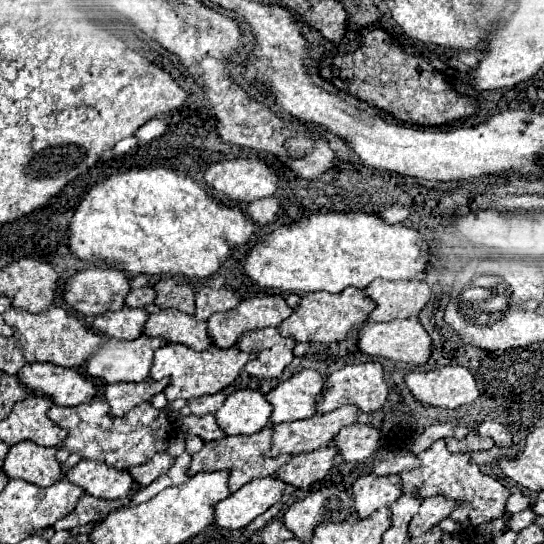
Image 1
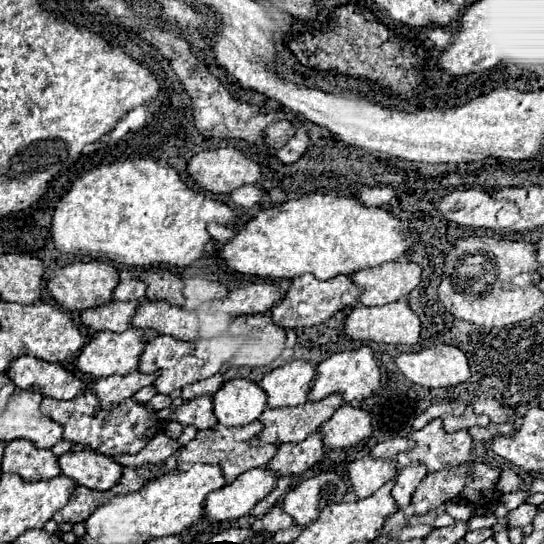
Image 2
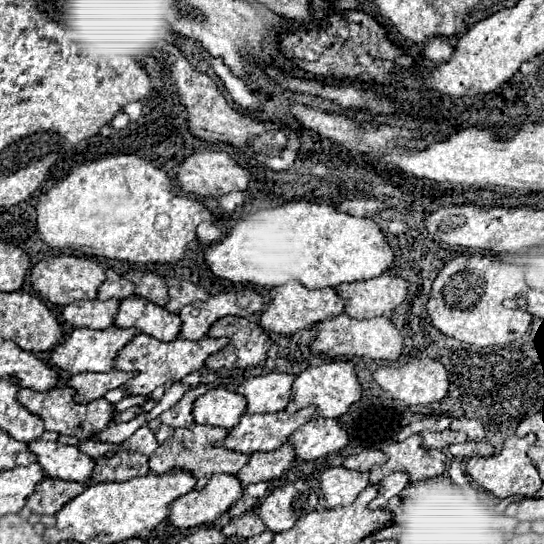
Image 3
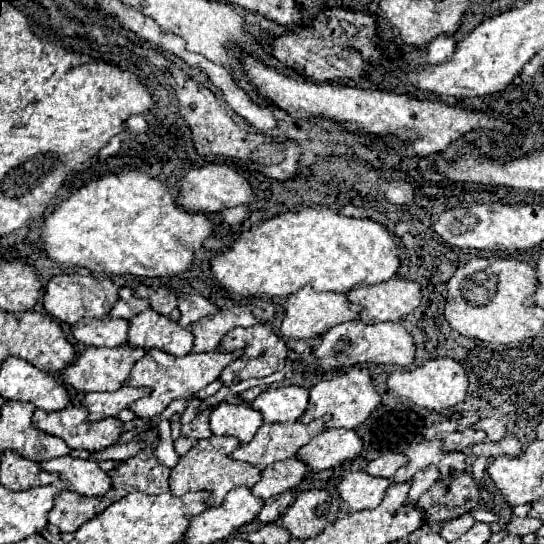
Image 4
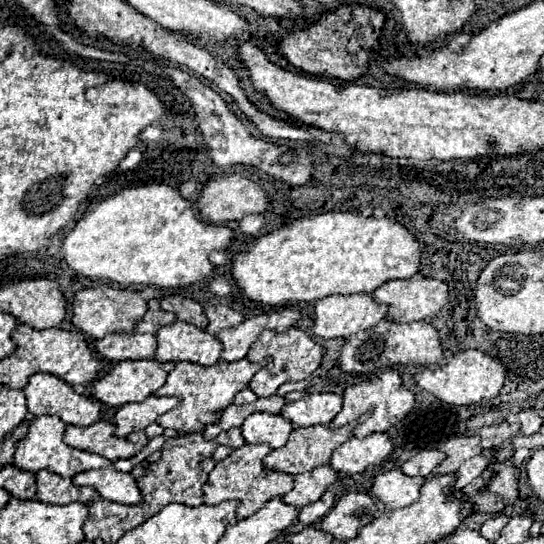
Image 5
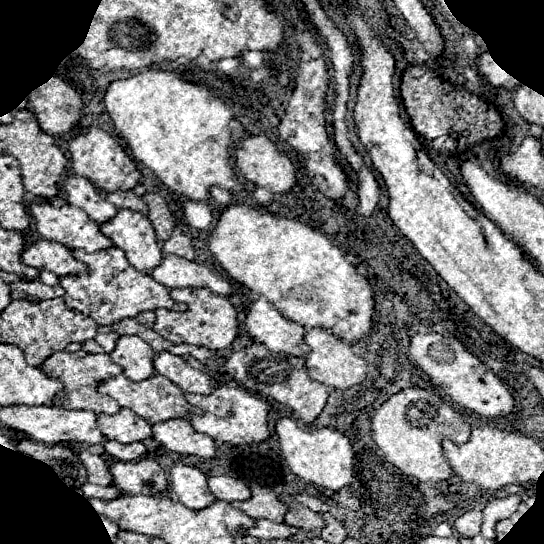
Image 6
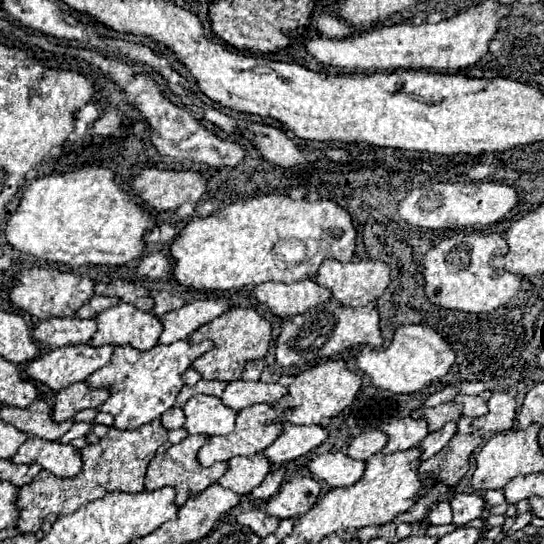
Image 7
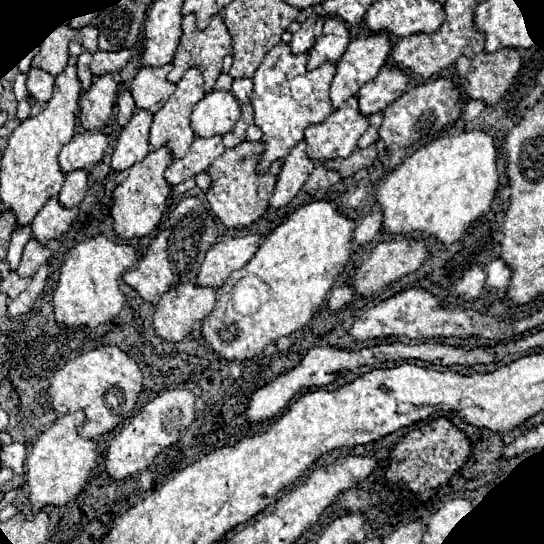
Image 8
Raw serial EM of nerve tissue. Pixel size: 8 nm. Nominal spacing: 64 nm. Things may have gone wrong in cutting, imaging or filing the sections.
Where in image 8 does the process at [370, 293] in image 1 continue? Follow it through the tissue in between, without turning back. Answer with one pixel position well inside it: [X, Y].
[175, 311]

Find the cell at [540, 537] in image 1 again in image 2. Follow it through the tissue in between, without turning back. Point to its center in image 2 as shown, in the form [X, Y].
[522, 517]

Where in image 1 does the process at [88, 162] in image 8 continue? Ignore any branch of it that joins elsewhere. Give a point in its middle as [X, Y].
[370, 492]

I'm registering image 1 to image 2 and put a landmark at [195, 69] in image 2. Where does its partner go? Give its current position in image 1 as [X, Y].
[209, 81]

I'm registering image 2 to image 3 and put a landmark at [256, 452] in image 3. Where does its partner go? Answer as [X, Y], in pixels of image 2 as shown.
[277, 447]

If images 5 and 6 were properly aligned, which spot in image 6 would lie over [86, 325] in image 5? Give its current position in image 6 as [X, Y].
[82, 159]

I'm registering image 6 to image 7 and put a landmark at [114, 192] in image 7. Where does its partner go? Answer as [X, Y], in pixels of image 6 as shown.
[212, 128]

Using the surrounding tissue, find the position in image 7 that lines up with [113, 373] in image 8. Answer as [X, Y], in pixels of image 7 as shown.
[443, 273]

